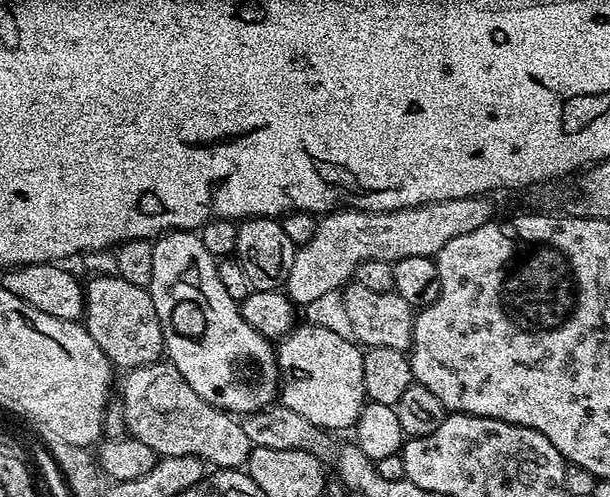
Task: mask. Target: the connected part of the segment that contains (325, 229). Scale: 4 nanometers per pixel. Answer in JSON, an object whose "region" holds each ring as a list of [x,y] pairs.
{"region":[[[482,195],[454,201],[433,201],[429,205],[416,205],[410,209],[392,209],[386,213],[341,207],[332,213],[324,214],[317,222],[315,239],[311,239],[311,243],[300,246],[296,250],[290,274],[287,275],[283,286],[284,292],[294,306],[306,307],[316,298],[338,292],[352,278],[355,267],[359,267],[359,263],[367,259],[394,262],[399,259],[411,259],[411,255],[436,258],[437,253],[443,251],[447,243],[451,243],[451,239],[459,239],[459,235],[479,231],[479,227],[483,227],[488,221],[498,216],[493,200],[492,196]]]}

